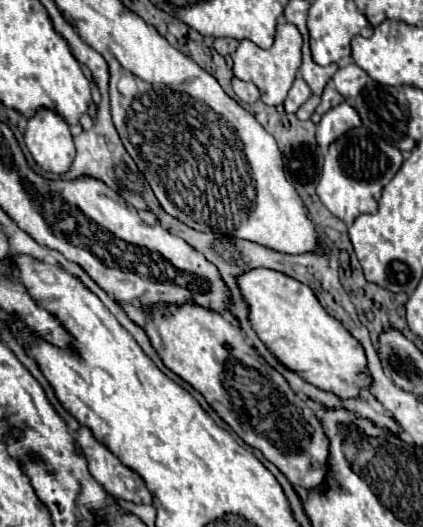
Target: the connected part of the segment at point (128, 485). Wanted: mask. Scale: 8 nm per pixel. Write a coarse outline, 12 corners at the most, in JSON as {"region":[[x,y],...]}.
{"region":[[80,428],[90,474],[110,496],[152,504],[144,480]]}

